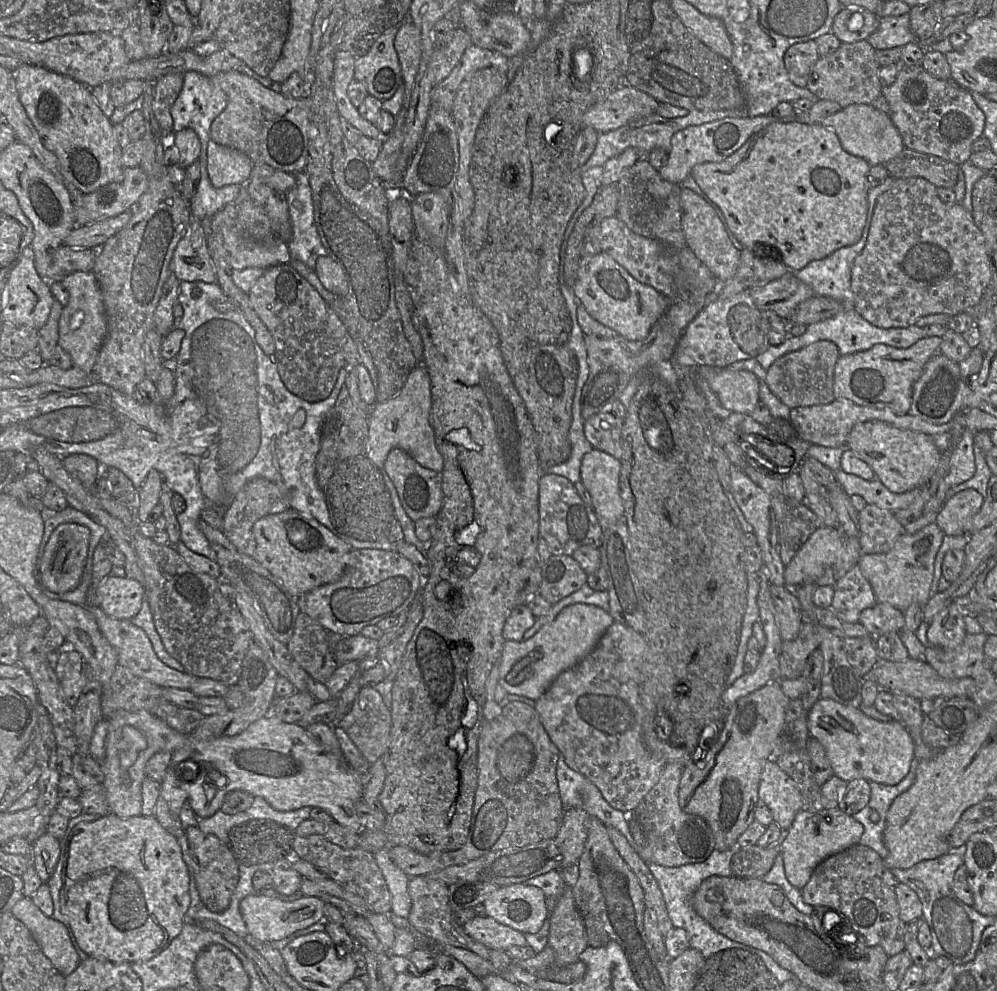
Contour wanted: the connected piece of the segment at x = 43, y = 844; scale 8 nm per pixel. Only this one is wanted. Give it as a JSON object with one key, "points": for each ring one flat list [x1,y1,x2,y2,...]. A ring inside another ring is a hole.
{"points":[[48,832,31,843,33,865,43,883,51,878,57,867,60,857,59,840]]}

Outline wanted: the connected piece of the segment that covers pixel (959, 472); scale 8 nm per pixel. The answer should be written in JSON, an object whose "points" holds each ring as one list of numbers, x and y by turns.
{"points":[[966,429,954,447,949,461,949,469,944,481,954,487,973,477,976,470,974,456,974,435,976,432]]}

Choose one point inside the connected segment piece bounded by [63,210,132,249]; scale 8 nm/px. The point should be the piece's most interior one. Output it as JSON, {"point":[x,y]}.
{"point":[94,235]}

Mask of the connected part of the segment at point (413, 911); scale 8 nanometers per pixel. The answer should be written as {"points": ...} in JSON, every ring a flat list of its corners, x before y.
{"points":[[426,875,410,877,408,893,411,899,408,921,418,932,440,943,471,951,489,961,501,973,508,970,513,960,507,951,486,947,468,936,462,929,462,926,454,921,449,904,448,886,446,884,431,879]]}

